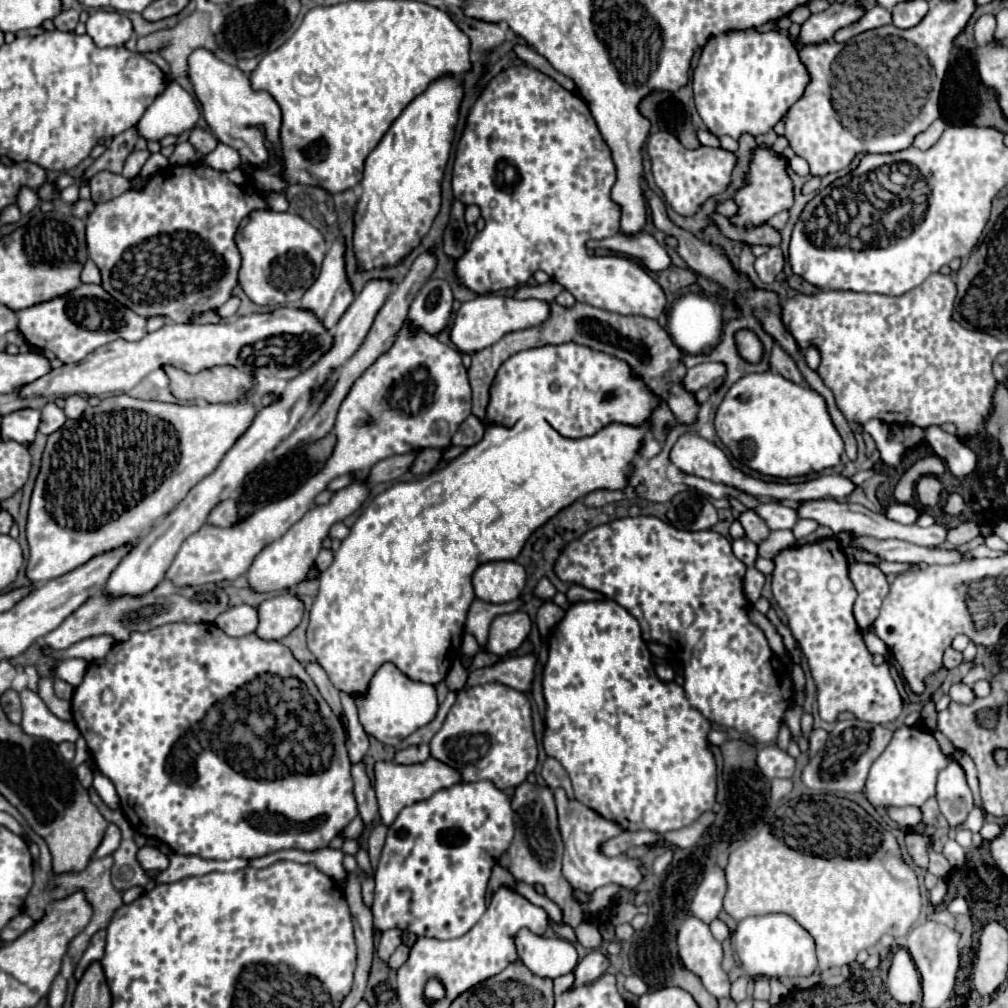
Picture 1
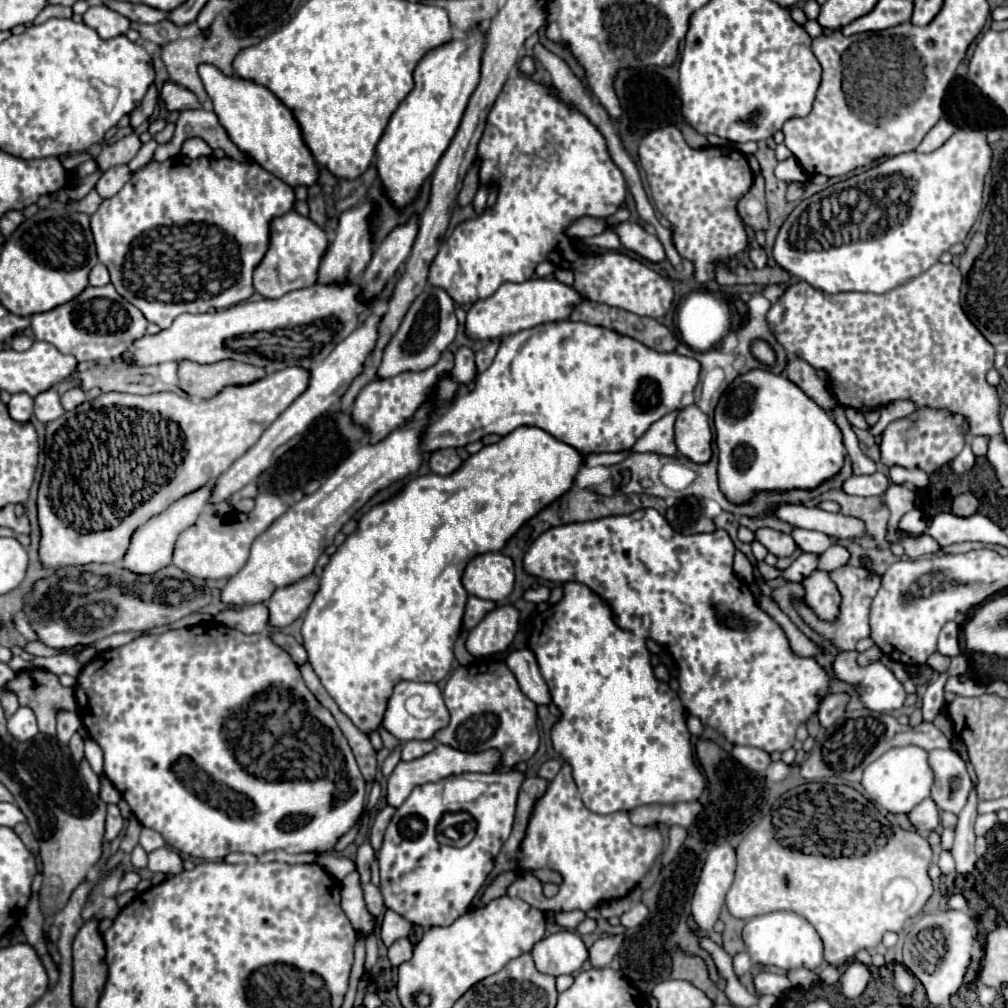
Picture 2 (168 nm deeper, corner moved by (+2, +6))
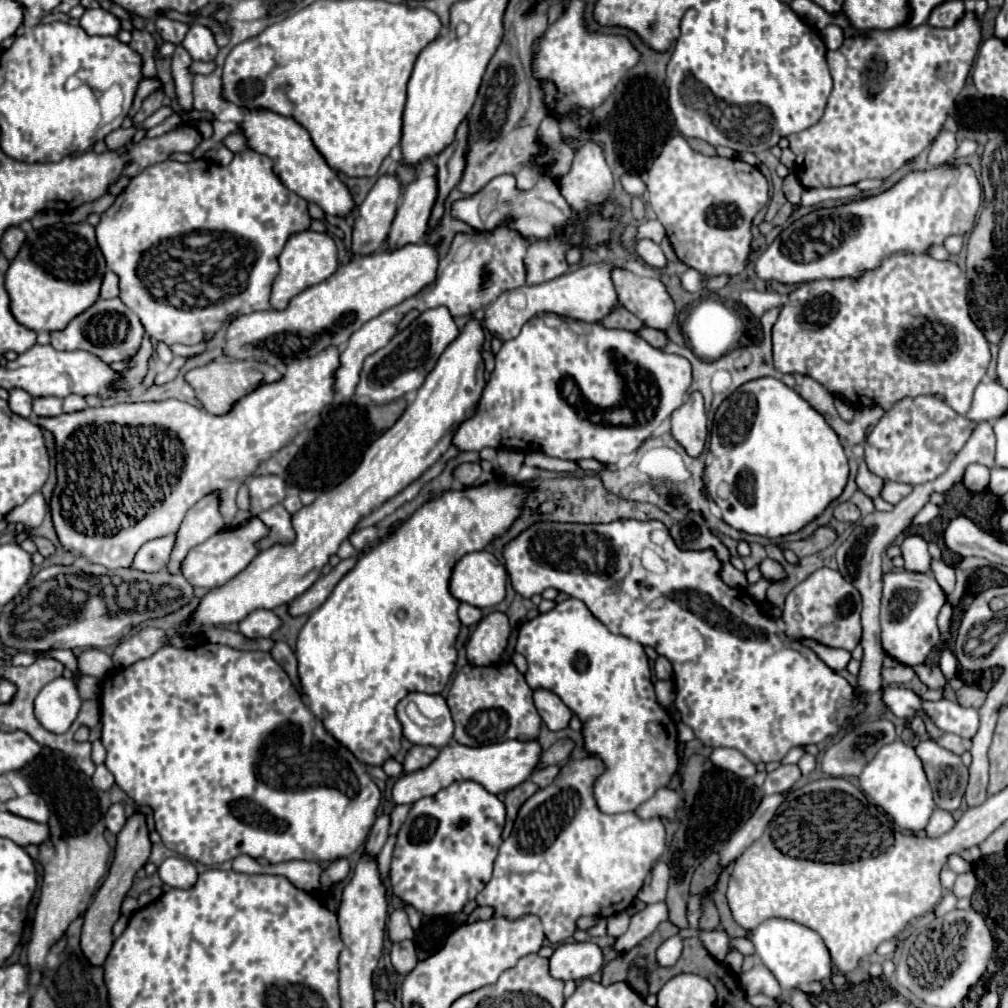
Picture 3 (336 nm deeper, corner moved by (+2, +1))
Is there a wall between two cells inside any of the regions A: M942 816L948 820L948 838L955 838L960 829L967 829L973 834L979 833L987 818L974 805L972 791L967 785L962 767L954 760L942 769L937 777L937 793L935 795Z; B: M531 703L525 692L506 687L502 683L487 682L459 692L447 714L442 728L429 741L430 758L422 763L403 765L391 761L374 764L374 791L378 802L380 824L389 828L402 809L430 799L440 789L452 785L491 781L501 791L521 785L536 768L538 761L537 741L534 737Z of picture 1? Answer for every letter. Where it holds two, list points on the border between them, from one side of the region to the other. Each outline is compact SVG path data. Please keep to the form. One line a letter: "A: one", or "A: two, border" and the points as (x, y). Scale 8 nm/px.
A: two, border (974, 805), (954, 829), (955, 832)
B: two, border (431, 757), (453, 768), (458, 773), (461, 781)

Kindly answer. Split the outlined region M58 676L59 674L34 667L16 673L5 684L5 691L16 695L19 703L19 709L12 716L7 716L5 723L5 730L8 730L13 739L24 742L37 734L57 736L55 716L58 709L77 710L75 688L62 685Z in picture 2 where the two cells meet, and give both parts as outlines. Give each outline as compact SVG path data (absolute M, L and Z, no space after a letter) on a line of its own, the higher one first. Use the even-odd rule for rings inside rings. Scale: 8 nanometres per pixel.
M34 667L16 673L16 676L13 676L4 687L6 692L16 695L19 707L28 707L28 710L33 711L39 734L57 736L55 716L58 709L77 710L75 688L62 685L58 676L59 674Z
M19 707L12 716L7 716L5 730L8 730L13 739L21 742L31 740L39 734L36 717L28 707Z

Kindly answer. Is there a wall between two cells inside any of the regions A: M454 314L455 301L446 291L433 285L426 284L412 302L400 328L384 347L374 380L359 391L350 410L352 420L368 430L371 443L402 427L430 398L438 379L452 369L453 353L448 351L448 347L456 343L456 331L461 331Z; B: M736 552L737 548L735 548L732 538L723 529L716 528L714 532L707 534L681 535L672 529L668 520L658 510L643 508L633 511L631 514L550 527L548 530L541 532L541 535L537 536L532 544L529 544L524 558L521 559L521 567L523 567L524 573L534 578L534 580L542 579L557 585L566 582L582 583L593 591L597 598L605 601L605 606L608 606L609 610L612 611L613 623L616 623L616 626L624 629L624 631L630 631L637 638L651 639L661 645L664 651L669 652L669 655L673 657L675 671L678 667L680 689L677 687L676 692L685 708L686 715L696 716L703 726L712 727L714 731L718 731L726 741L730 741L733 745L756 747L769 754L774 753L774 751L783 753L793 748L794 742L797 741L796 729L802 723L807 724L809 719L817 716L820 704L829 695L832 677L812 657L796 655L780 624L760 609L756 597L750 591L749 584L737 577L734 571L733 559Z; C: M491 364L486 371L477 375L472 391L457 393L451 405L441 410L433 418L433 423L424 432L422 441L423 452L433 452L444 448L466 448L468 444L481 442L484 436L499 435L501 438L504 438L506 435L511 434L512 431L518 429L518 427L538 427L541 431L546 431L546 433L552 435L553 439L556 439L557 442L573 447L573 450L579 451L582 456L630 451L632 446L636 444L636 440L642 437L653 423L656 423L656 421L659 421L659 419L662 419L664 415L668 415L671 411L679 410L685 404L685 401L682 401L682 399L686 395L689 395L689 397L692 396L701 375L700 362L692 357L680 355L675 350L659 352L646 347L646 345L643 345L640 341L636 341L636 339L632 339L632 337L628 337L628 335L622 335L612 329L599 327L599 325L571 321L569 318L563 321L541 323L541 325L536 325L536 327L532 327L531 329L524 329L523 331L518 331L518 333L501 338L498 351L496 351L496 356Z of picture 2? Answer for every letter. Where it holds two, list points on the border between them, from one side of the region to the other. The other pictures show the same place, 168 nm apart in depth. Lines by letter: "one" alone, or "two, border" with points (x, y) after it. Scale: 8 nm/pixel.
A: two, border (447, 350), (434, 364), (426, 369), (417, 371), (405, 370), (388, 378), (374, 379)
B: one
C: one

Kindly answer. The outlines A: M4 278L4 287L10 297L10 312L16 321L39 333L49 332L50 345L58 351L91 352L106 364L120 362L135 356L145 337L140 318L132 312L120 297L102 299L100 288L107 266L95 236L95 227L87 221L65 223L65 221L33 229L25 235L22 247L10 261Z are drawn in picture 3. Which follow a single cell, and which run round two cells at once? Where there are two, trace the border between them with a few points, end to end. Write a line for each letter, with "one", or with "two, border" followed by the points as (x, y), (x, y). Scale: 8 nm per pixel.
A: two, border (101, 297), (76, 315), (65, 327), (49, 332)

